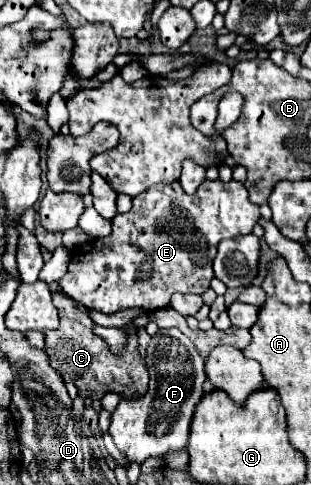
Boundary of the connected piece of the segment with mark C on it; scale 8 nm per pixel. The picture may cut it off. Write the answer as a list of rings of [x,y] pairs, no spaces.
[[[53,294],[53,304],[59,310],[59,328],[45,332],[45,352],[49,356],[51,366],[61,374],[65,382],[73,382],[79,390],[81,398],[101,400],[107,392],[117,392],[121,398],[139,398],[147,392],[149,374],[147,368],[137,354],[137,334],[131,332],[125,354],[115,356],[109,352],[109,346],[93,334],[93,322],[87,316],[87,310],[63,294]]]

